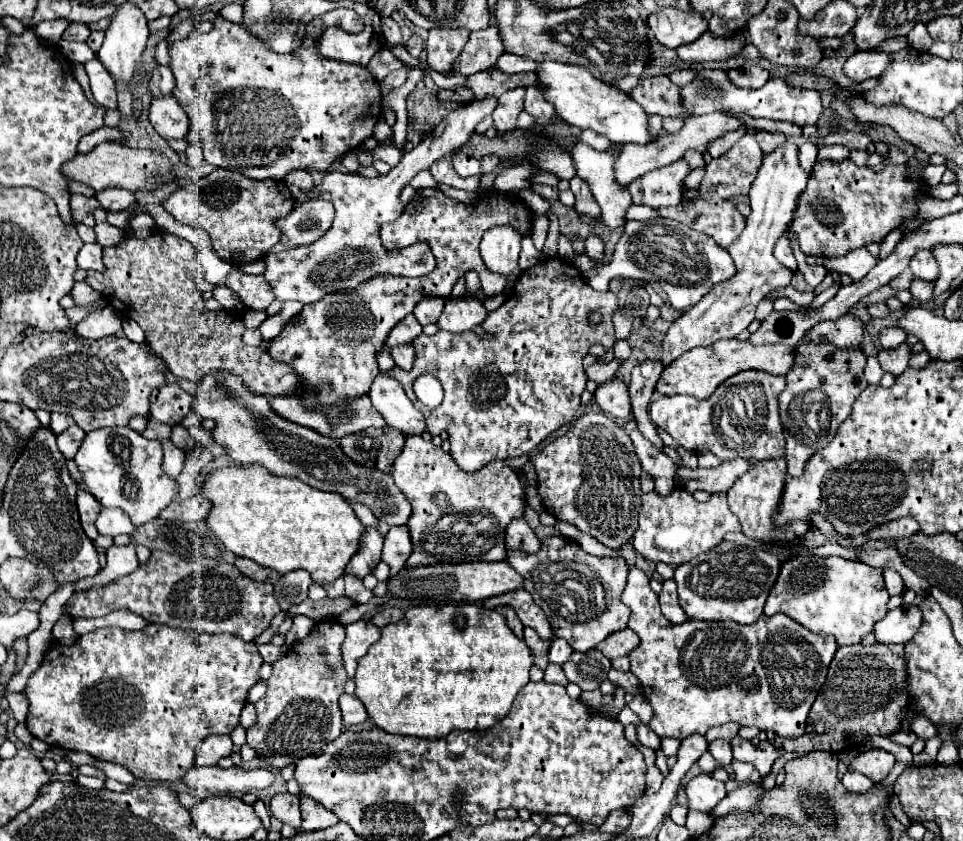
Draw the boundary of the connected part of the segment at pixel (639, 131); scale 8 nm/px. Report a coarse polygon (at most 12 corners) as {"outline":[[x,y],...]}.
{"outline":[[543,62],[545,98],[571,126],[651,144],[647,112],[587,68]]}

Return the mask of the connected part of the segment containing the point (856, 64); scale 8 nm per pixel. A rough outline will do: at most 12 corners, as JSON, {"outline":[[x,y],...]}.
{"outline":[[855,52],[843,72],[859,82],[879,76],[889,52]]}

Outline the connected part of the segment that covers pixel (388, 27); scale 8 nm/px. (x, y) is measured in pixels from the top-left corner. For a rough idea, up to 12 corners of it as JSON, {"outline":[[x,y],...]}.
{"outline":[[391,16],[381,18],[389,44],[401,42],[401,30]]}

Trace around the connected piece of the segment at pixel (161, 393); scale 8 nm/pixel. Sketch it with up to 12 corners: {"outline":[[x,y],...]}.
{"outline":[[165,382],[151,392],[153,420],[175,426],[189,414],[193,396]]}

